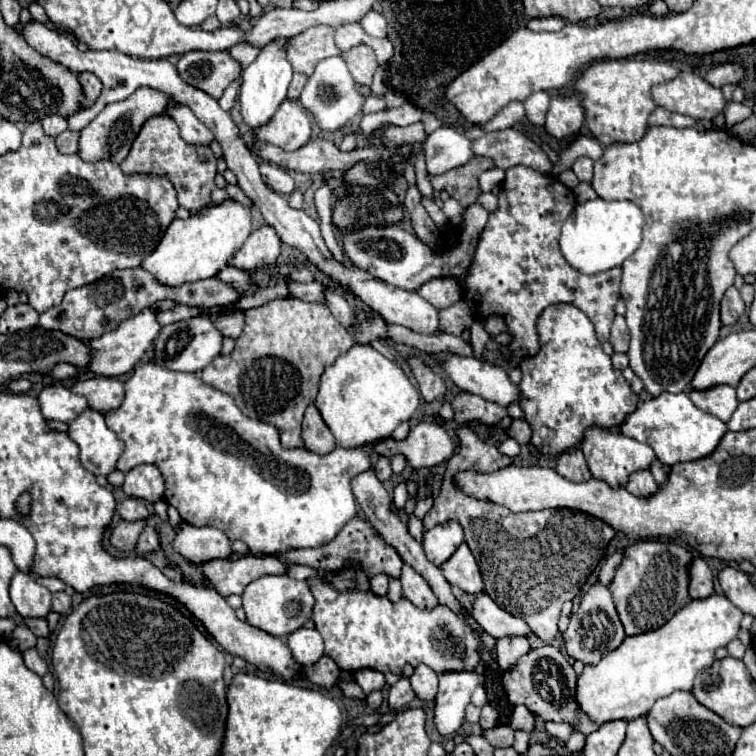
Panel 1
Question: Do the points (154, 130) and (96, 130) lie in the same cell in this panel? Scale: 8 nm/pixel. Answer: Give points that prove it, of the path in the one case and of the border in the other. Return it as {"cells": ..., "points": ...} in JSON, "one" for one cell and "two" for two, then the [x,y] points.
{"cells":"two","points":[[120,164],[127,158],[143,125],[146,125],[146,122],[151,120],[151,117],[167,116],[168,114]]}

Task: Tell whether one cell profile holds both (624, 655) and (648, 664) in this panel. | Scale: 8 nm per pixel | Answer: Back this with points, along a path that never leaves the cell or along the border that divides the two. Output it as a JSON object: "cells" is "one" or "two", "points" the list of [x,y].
{"cells":"one","points":[[628,666]]}

